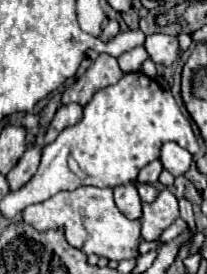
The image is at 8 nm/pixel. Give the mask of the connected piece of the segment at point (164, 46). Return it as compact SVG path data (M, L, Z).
M151 34L145 40L145 50L149 52L151 60L161 66L171 66L179 56L179 44L175 36L167 34Z

